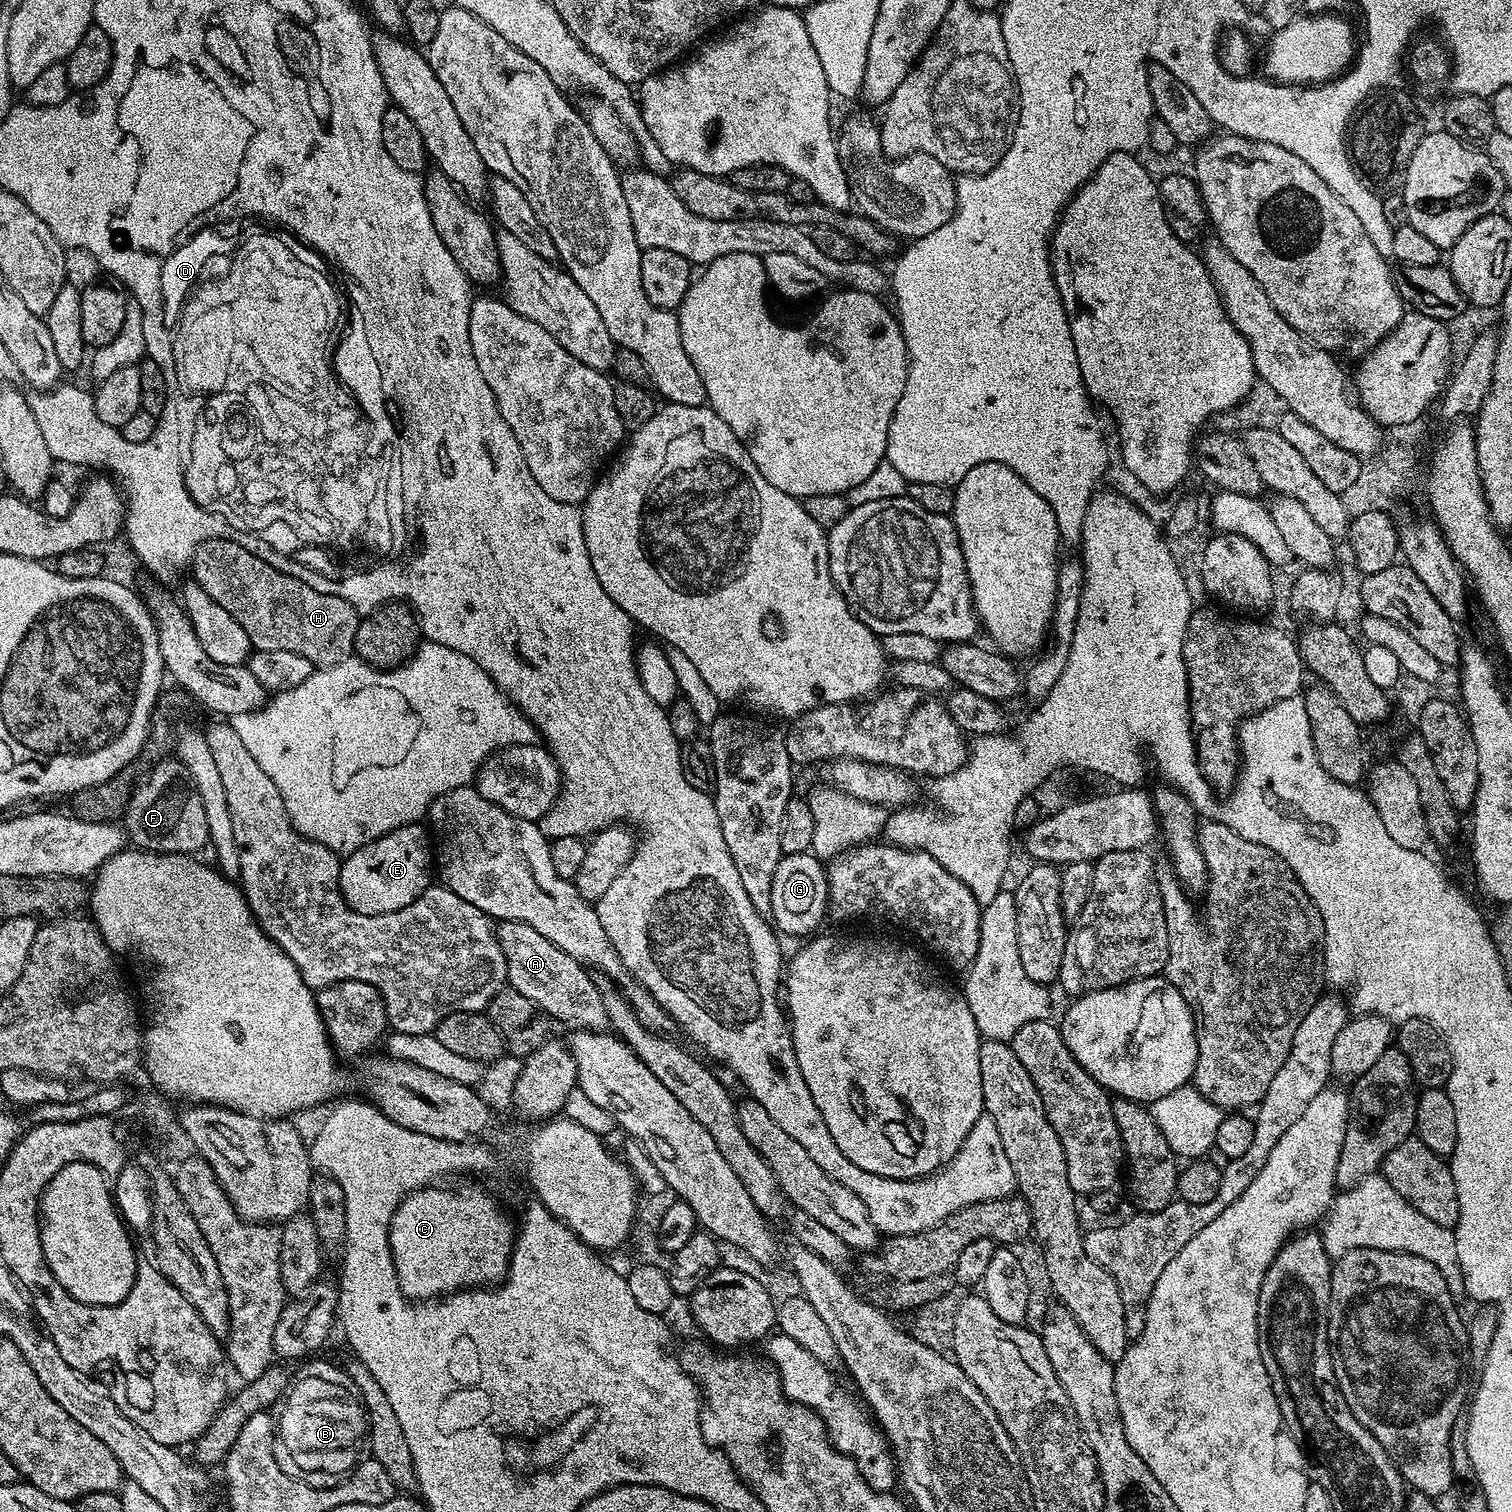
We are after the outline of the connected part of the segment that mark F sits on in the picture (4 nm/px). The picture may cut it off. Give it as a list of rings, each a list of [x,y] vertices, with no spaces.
[[[175,758],[160,760],[148,772],[144,781],[132,790],[128,808],[122,817],[122,828],[127,839],[137,849],[165,854],[196,854],[199,848],[207,849],[208,831],[206,814],[198,798],[198,790],[192,785],[186,766]]]

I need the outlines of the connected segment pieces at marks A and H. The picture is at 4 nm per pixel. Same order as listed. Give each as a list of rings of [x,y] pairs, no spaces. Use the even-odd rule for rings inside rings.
[[[502,920],[495,925],[495,930],[506,958],[508,984],[518,990],[518,994],[530,998],[530,1002],[534,1002],[545,1017],[553,1021],[561,1020],[569,1024],[572,1030],[603,1032],[609,1027],[600,989],[597,981],[588,977],[590,972],[587,967],[583,967],[524,921]]]
[[[207,540],[192,555],[191,575],[229,614],[238,618],[238,626],[246,630],[255,650],[290,650],[310,658],[313,669],[329,668],[353,655],[354,638],[361,617],[342,598],[334,594],[318,594],[318,590],[266,566],[250,550],[238,542]]]

